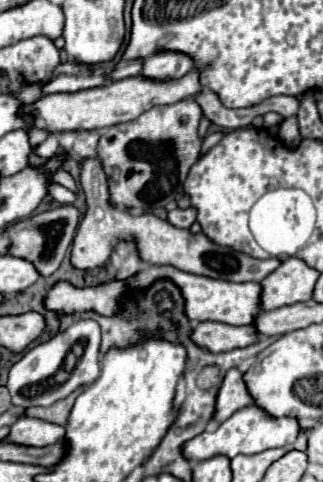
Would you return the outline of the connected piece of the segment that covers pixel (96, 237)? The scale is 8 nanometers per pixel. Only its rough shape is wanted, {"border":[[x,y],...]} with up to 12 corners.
{"border":[[84,159],[78,269],[102,267],[112,239],[136,239],[146,263],[224,281],[262,281],[254,259],[204,233],[110,203],[98,159]]}

